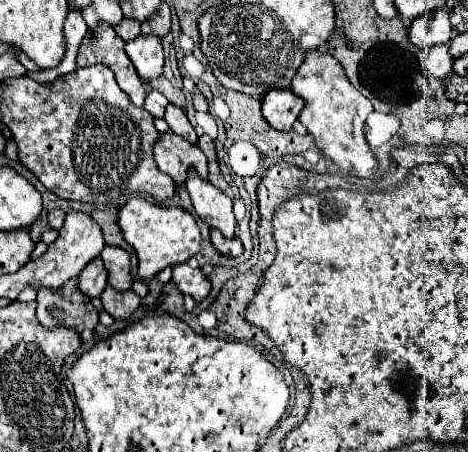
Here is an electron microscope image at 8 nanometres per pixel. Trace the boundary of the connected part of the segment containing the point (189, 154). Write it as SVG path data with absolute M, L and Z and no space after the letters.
M168 131L160 135L154 147L156 163L162 173L174 179L174 185L180 187L186 181L186 173L192 167L202 179L208 179L208 161L198 145L188 143L184 137Z

